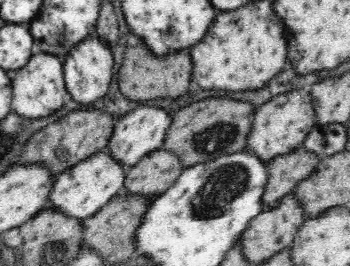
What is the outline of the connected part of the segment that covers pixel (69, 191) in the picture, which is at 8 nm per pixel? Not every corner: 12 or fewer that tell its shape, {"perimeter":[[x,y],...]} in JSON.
{"perimeter":[[106,149],[55,175],[51,207],[81,220],[124,192]]}

